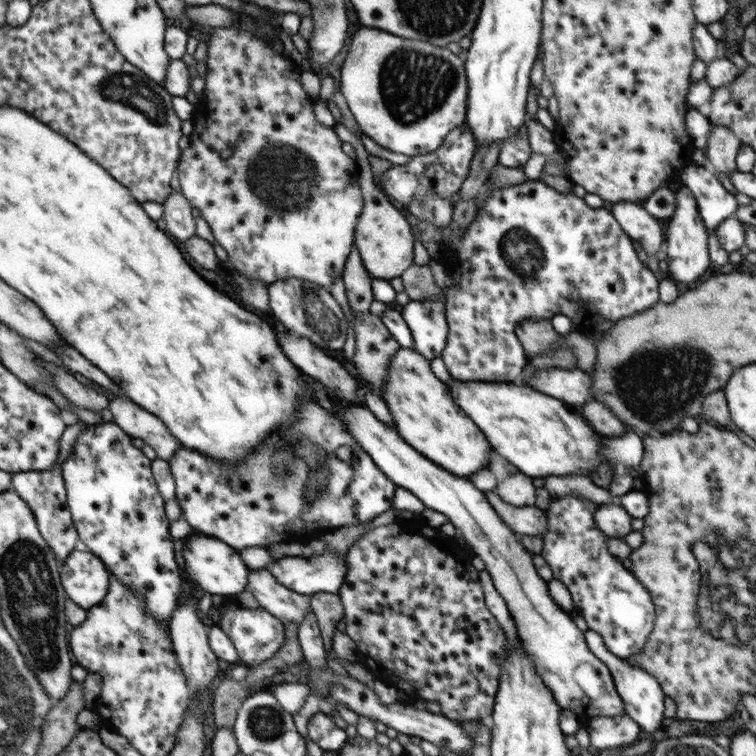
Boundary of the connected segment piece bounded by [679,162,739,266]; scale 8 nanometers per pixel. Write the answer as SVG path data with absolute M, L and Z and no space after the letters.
M690 162L680 172L679 177L682 181L682 185L688 187L692 195L696 197L696 204L698 204L698 212L700 212L702 224L704 224L706 230L708 230L709 258L711 262L718 264L718 266L726 266L726 264L730 263L728 258L729 252L720 246L721 242L718 239L718 235L716 235L716 230L718 230L718 226L720 226L726 218L735 216L739 206L736 198L720 183L716 173L709 166L703 167L694 164L694 162Z

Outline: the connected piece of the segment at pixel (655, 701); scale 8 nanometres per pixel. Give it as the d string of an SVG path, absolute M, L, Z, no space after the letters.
M587 629L584 631L584 636L592 654L595 654L610 669L610 674L613 678L618 695L624 702L626 715L631 720L634 720L634 722L637 722L641 726L643 732L646 732L646 730L652 732L652 730L656 730L658 726L667 724L664 717L664 700L666 700L666 694L662 691L656 678L651 676L650 673L642 670L639 666L633 666L629 664L629 661L626 661L626 659L610 652L603 638L597 632Z

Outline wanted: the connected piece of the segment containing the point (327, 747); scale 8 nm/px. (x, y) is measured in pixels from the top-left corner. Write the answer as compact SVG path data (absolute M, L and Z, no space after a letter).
M320 711L310 717L307 728L309 739L324 752L338 752L349 740L346 731L334 724L332 717Z

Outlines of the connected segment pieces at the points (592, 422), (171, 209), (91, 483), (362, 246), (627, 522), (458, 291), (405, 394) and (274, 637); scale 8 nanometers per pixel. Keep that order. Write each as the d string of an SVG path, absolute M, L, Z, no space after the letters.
M588 400L577 407L582 416L585 417L586 422L598 433L612 437L617 437L632 430L630 426L622 422L622 420L612 416L612 412L596 402L596 400Z
M174 192L164 200L164 222L166 230L178 241L186 241L194 237L194 216L192 216L192 205L182 196L181 192Z
M108 421L87 425L80 432L72 452L62 463L62 476L67 490L67 505L80 540L91 553L101 557L111 574L137 592L141 600L145 600L145 610L150 616L156 616L169 633L174 609L179 605L178 592L182 592L184 580L178 568L179 562L176 562L175 544L172 544L168 532L170 524L164 514L164 500L152 476L150 463L150 458L141 449L132 446L128 433L113 421Z
M341 122L334 127L336 135L342 142L350 143L356 152L356 163L359 175L359 186L364 198L364 207L354 230L354 241L358 254L362 258L362 264L366 271L378 279L390 281L396 276L405 275L407 269L413 265L414 236L412 228L408 224L405 216L397 210L391 203L388 204L389 196L379 187L377 176L371 171L369 154L361 139L348 130Z
M606 503L599 505L594 513L597 527L609 538L623 539L632 532L632 519L618 503Z
M540 180L528 181L522 184L515 184L504 188L494 189L490 196L486 197L482 210L478 212L476 218L466 228L465 235L456 240L456 248L450 248L447 236L445 237L446 246L444 246L441 260L449 263L452 268L452 275L456 276L459 286L447 286L447 301L445 302L445 313L448 323L447 344L441 354L446 368L450 371L454 379L461 381L480 381L487 383L512 383L519 381L522 376L522 370L526 367L528 356L520 341L516 337L515 331L518 325L525 320L552 319L556 314L564 314L570 318L576 327L575 334L583 333L585 335L594 329L598 322L602 320L617 321L624 317L634 316L639 312L653 307L659 300L659 281L644 262L640 261L637 252L634 250L633 241L622 231L620 224L614 219L604 207L600 209L590 208L583 198L575 196L572 192L562 194L556 189L546 185Z
M399 348L393 355L387 382L383 386L383 398L394 417L399 435L416 452L454 476L469 479L482 468L487 468L491 444L474 421L455 403L446 383L432 372L430 361L414 348Z
M222 607L220 613L215 624L233 640L239 660L242 660L246 666L260 666L264 660L272 658L286 642L284 623L263 607L234 607L232 609Z

